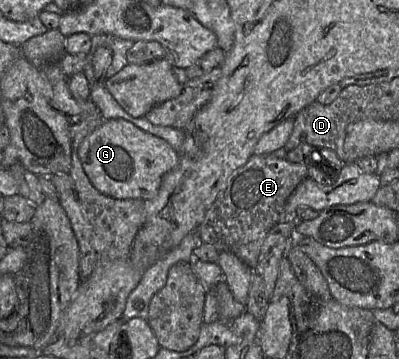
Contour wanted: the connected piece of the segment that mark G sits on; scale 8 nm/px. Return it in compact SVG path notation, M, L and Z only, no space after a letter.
M124 119L104 120L79 147L83 169L93 185L115 199L153 199L163 176L179 162L179 153L166 140Z

